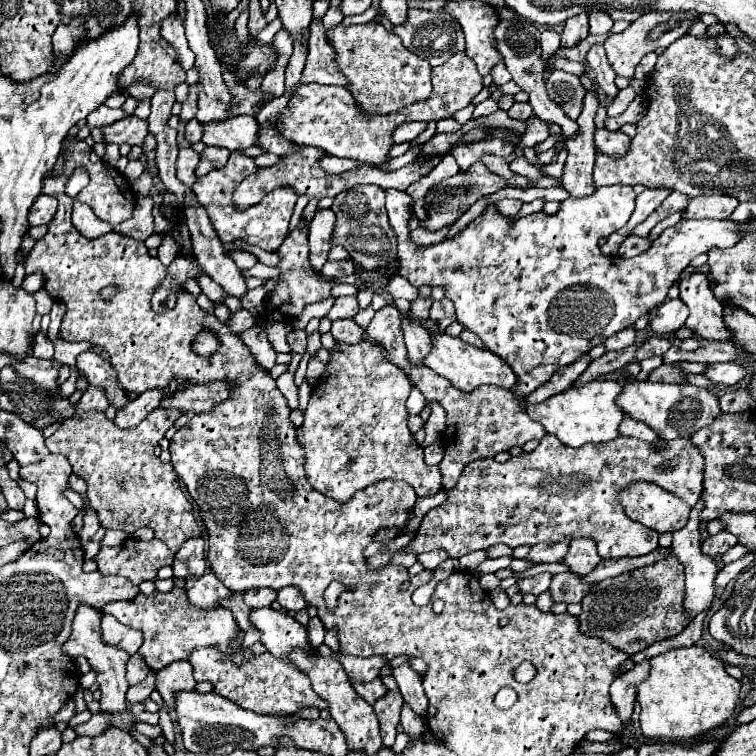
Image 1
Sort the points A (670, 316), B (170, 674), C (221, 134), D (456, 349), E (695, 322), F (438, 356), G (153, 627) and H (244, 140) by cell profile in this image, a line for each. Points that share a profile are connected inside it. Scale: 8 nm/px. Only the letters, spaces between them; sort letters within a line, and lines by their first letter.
A
B
C H
D F
E
G

